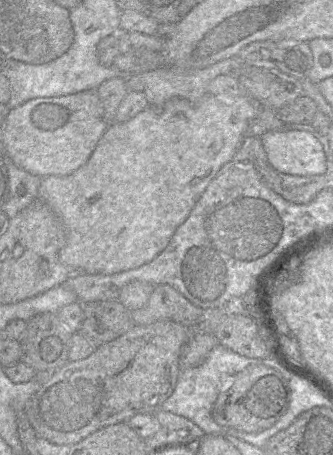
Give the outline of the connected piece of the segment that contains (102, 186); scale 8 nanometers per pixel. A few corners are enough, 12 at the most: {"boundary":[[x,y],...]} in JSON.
{"boundary":[[205,95],[109,126],[46,176],[72,273],[140,267],[259,105]]}

